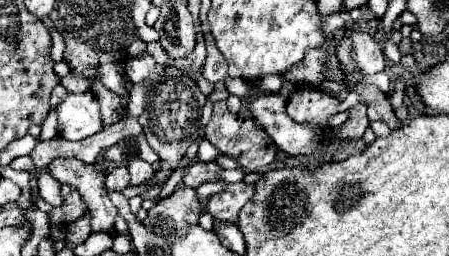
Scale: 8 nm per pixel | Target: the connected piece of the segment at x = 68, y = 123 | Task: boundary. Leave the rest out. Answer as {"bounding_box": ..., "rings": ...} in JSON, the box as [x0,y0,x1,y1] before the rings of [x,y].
{"bounding_box":[57,93,103,141],"rings":[[[67,93],[57,105],[59,137],[69,141],[85,139],[103,129],[97,99],[87,93]]]}

